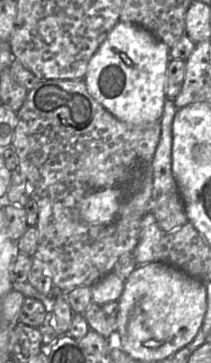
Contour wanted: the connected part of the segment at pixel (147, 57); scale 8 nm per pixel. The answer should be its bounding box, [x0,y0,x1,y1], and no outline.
[84,21,170,125]

